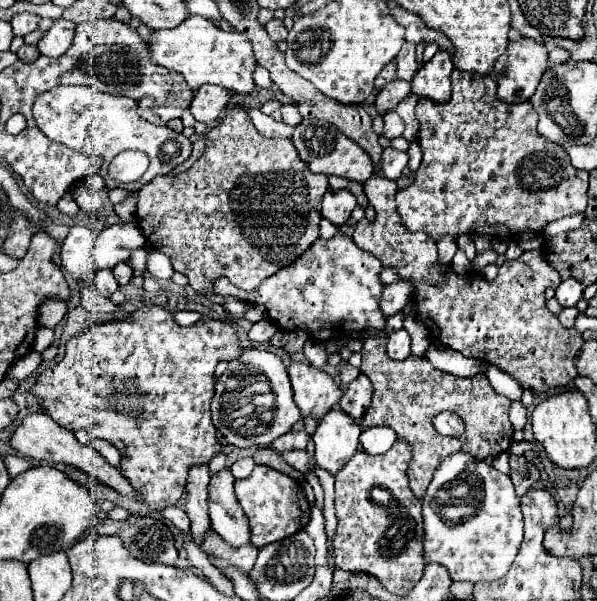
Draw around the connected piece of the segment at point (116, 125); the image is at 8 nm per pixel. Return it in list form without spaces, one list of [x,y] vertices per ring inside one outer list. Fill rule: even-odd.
[[[56,87],[52,91],[42,93],[34,101],[32,111],[36,125],[48,139],[64,143],[80,153],[100,155],[104,159],[100,173],[108,189],[122,187],[138,191],[144,183],[152,181],[156,175],[166,175],[174,167],[182,165],[192,153],[192,143],[182,133],[176,133],[162,125],[152,125],[150,121],[142,121],[138,113],[138,103],[132,101],[130,97],[106,95],[92,87]],[[126,149],[140,149],[150,157],[148,171],[134,183],[120,183],[108,177],[108,163]]]

